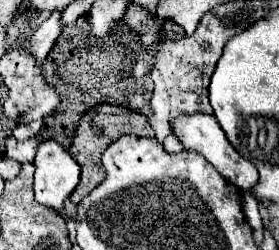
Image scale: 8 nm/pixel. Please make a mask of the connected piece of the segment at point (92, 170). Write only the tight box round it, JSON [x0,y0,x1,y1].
[69,105,155,205]

